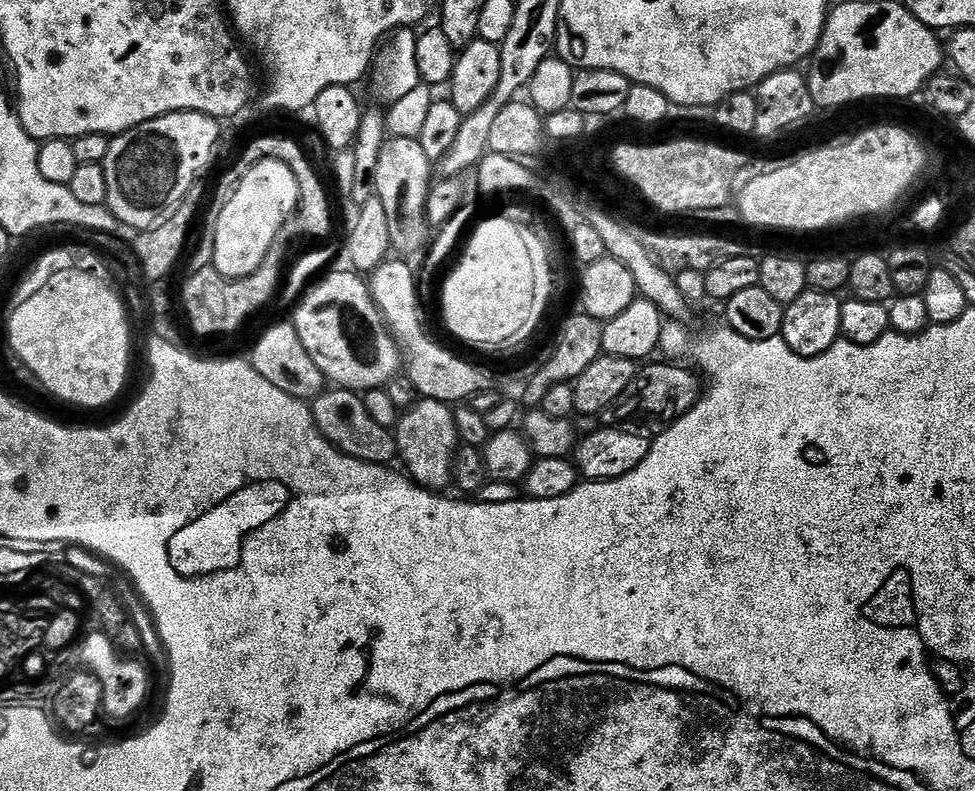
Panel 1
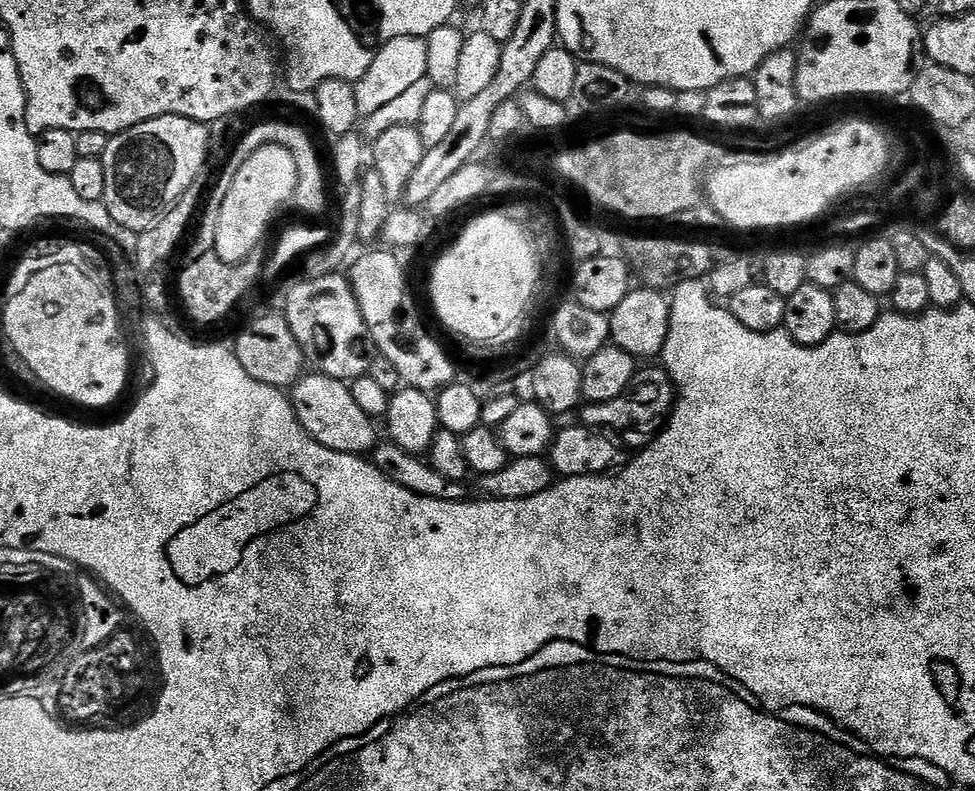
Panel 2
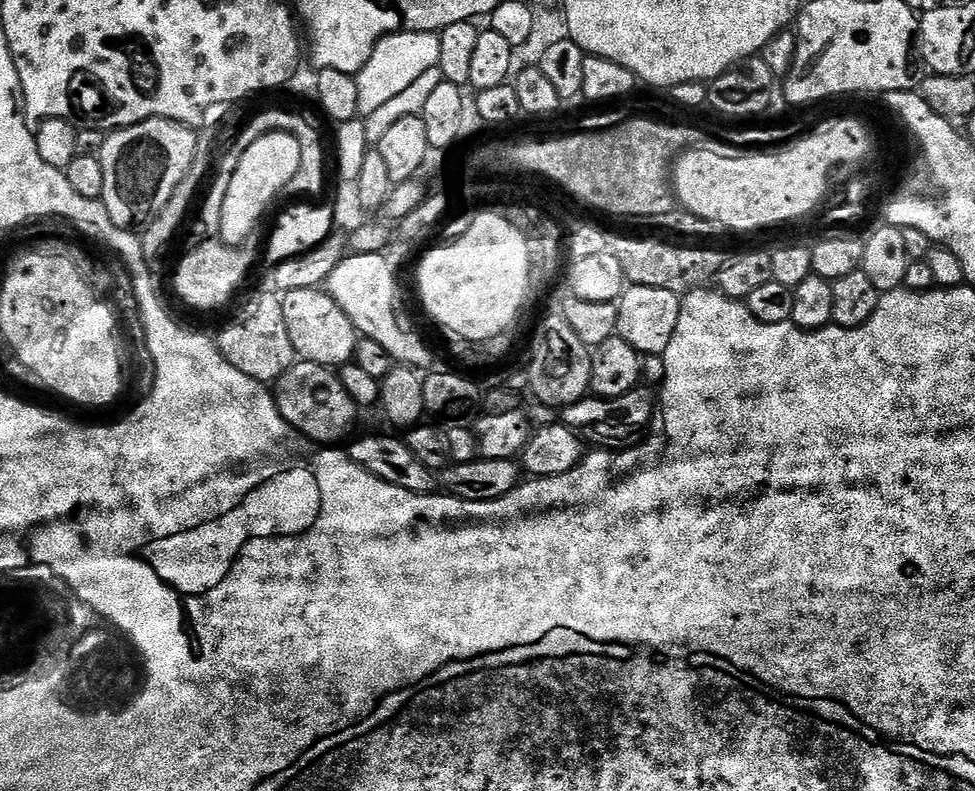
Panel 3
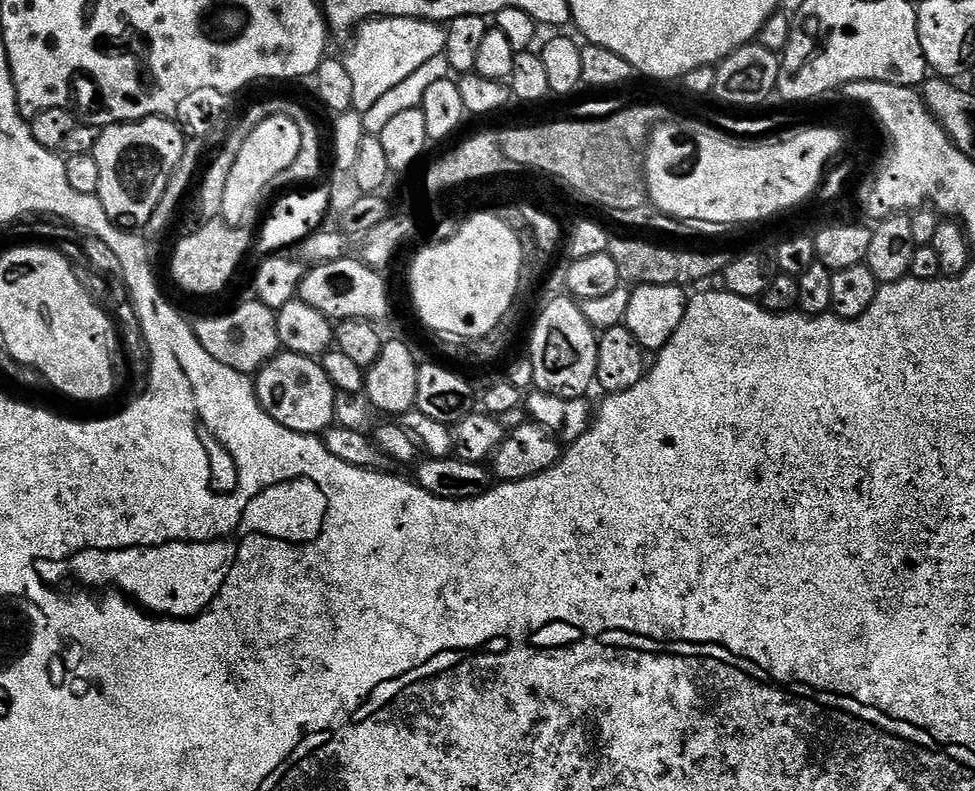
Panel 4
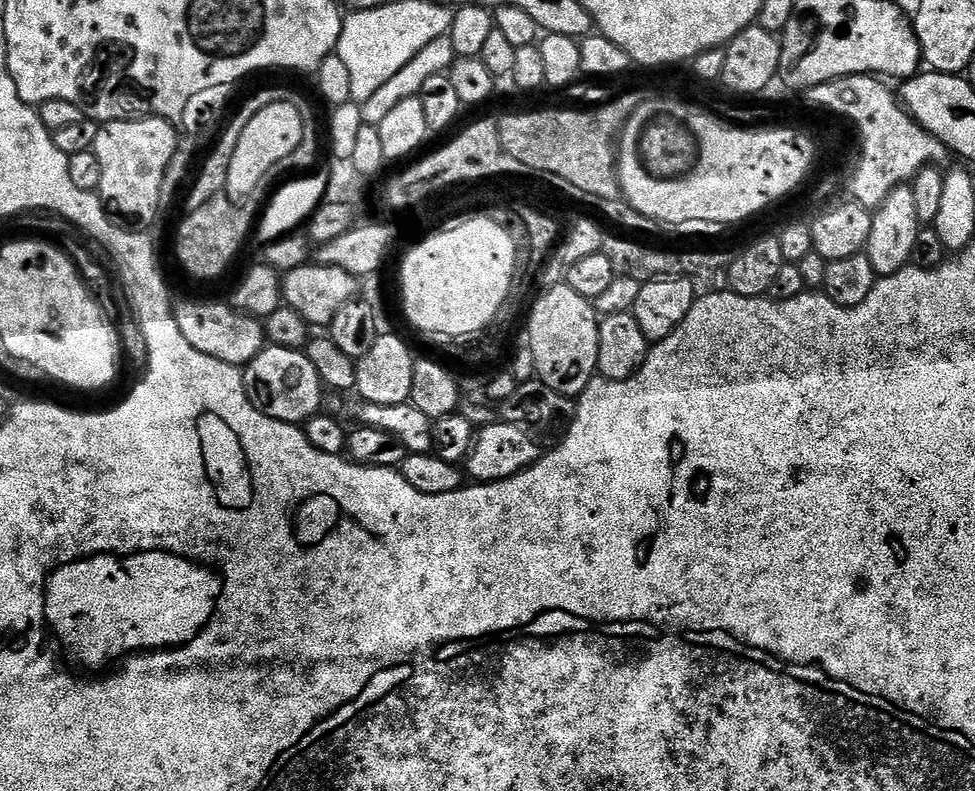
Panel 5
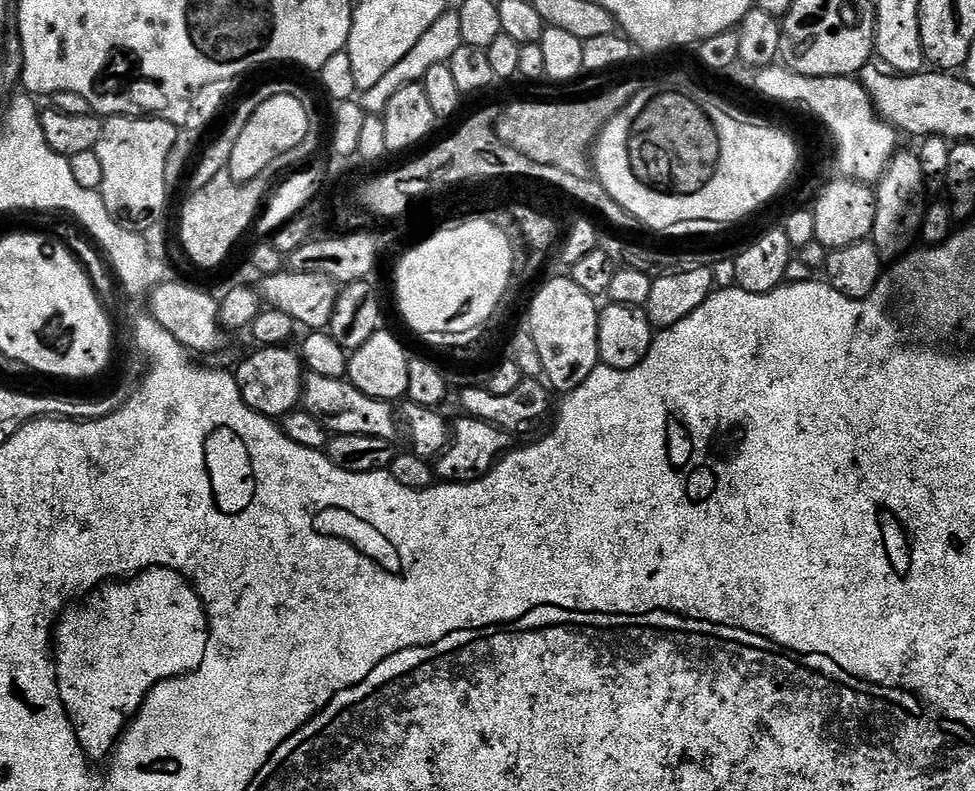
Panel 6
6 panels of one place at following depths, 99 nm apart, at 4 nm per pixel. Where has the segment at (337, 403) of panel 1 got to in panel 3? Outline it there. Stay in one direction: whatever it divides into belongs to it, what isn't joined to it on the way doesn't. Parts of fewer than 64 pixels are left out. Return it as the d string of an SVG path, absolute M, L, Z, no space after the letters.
M300 360L292 365L282 378L278 378L271 389L278 414L290 427L306 440L320 446L336 446L348 436L348 431L356 424L357 404L346 394L339 375L331 368L323 368L309 360Z

